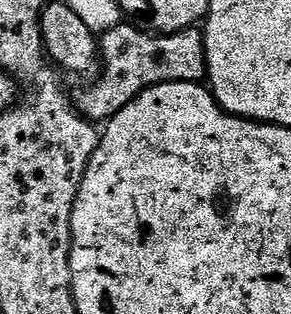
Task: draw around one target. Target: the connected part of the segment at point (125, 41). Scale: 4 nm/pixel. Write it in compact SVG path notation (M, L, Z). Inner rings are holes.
M120 21L113 29L102 32L99 39L99 80L92 87L85 88L79 99L77 95L77 110L83 118L103 125L151 87L166 83L202 84L206 80L207 54L202 30L188 29L172 35L150 34L138 31L127 21Z

